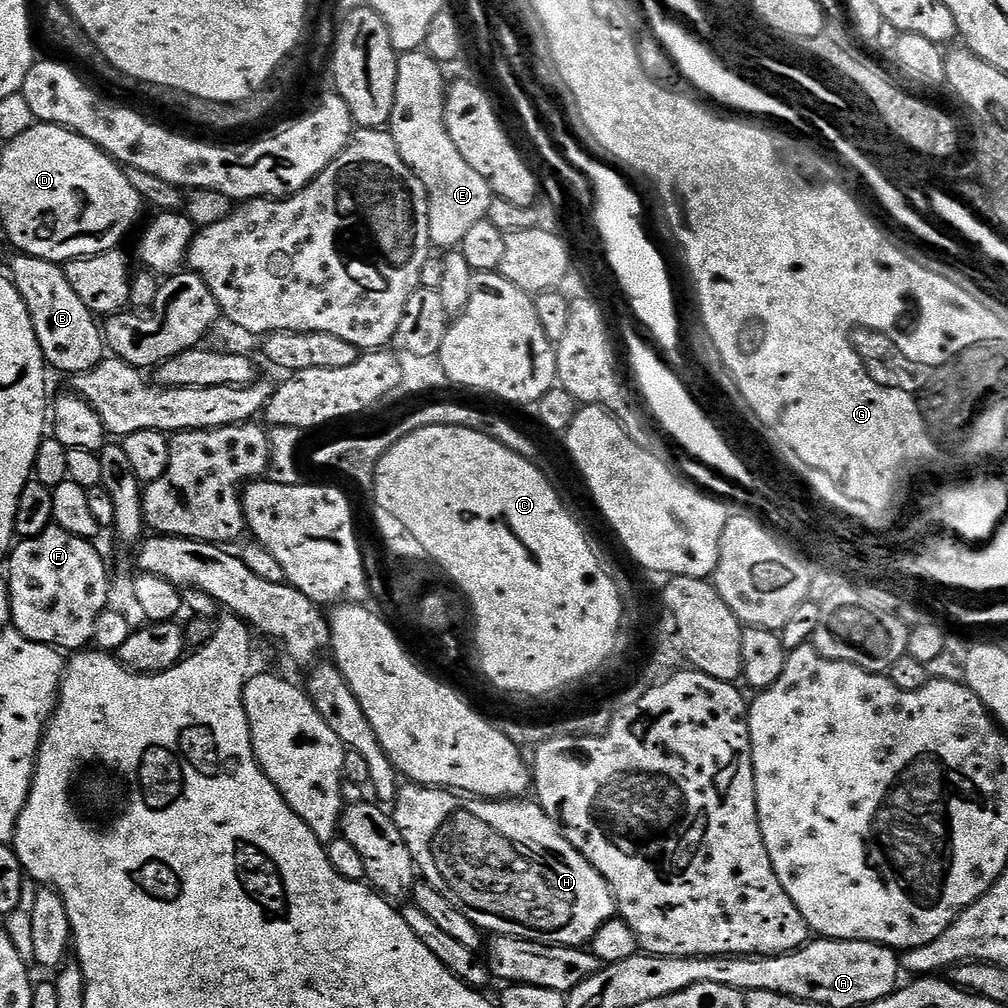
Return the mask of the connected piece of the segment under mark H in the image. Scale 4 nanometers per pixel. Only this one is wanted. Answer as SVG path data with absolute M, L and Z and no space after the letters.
M408 782L401 787L400 793L396 795L394 819L414 858L419 875L430 886L434 886L434 890L438 890L438 894L442 894L442 898L446 898L446 902L450 902L450 906L458 906L458 910L462 910L462 914L466 914L466 918L470 918L470 922L474 922L477 928L485 933L498 936L517 936L539 944L559 944L561 948L580 948L591 942L594 934L607 920L613 919L617 915L616 899L612 896L606 878L602 878L602 874L598 874L598 870L594 870L594 866L590 866L590 862L586 862L584 855L578 850L574 850L574 846L570 846L559 823L553 817L548 816L543 808L531 799L477 798L471 794L461 794L447 788L434 788Z

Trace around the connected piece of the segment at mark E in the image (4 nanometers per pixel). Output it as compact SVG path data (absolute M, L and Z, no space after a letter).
M421 50L401 52L396 61L398 78L394 90L394 110L390 121L390 131L402 154L402 162L422 182L428 195L428 217L430 218L430 238L438 249L459 249L462 238L477 222L486 219L492 210L492 188L458 154L458 146L450 139L444 117L446 95L445 69L439 62Z

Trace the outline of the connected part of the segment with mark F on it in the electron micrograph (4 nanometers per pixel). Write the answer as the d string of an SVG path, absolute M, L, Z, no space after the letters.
M55 526L34 538L20 540L6 560L11 627L30 642L42 642L68 654L87 649L93 643L98 616L110 604L108 568L96 546Z

